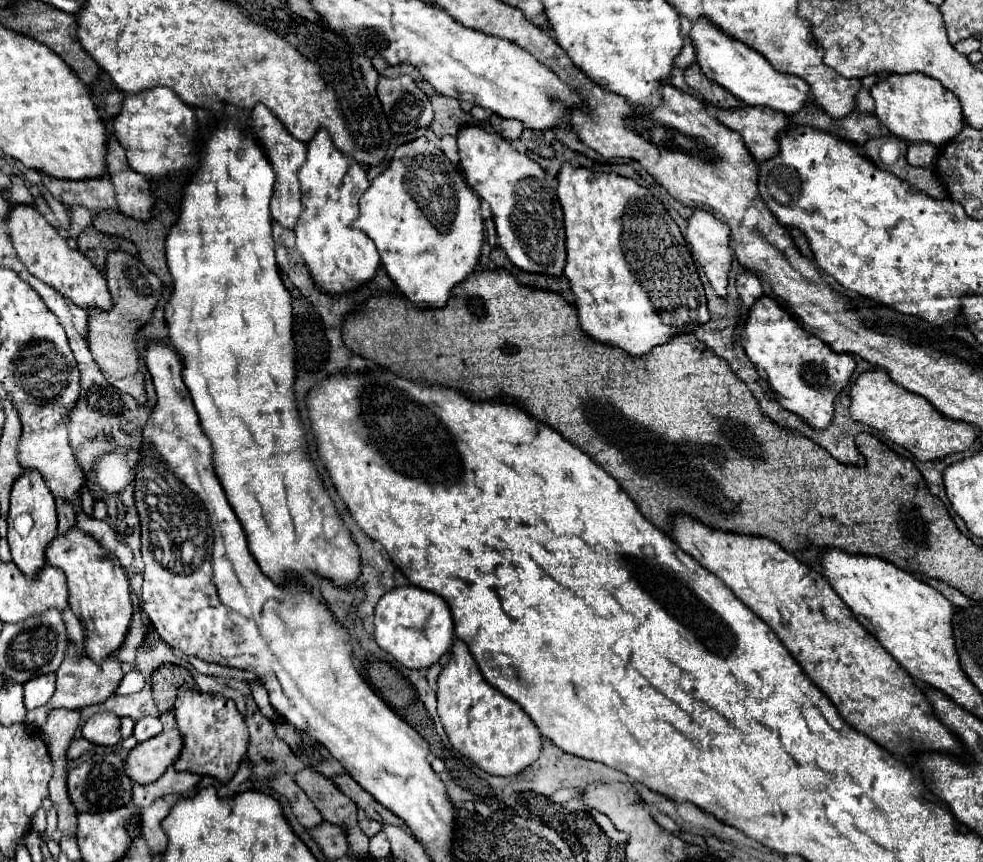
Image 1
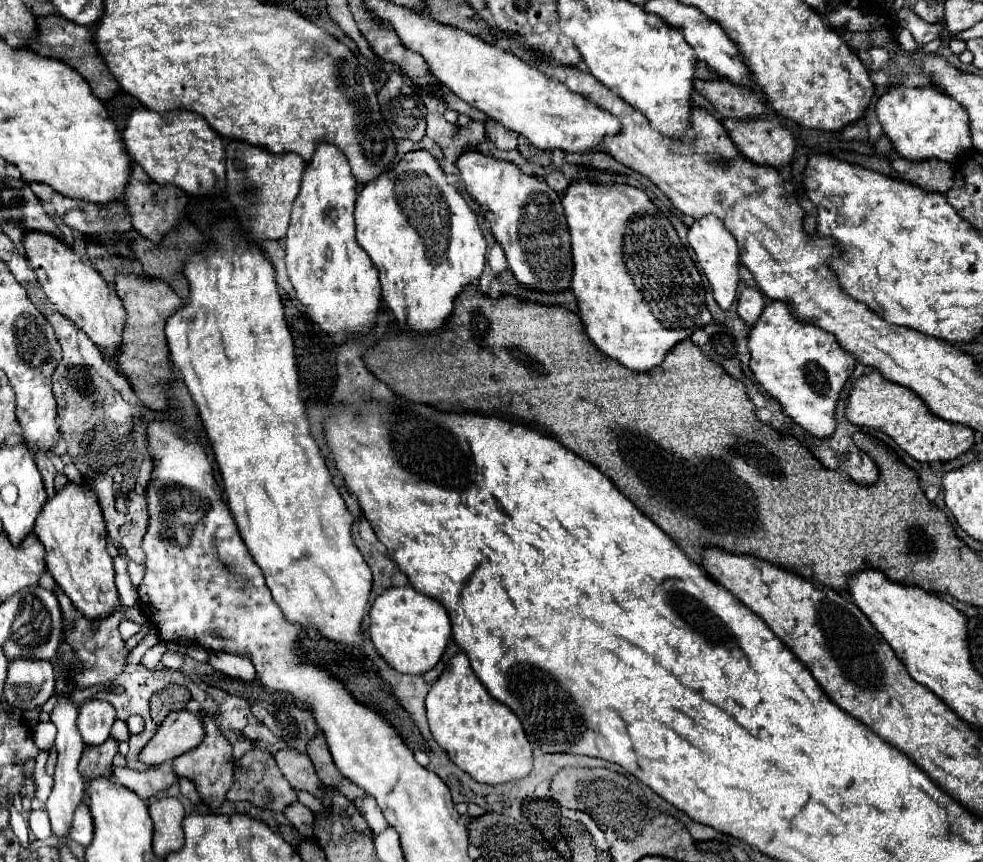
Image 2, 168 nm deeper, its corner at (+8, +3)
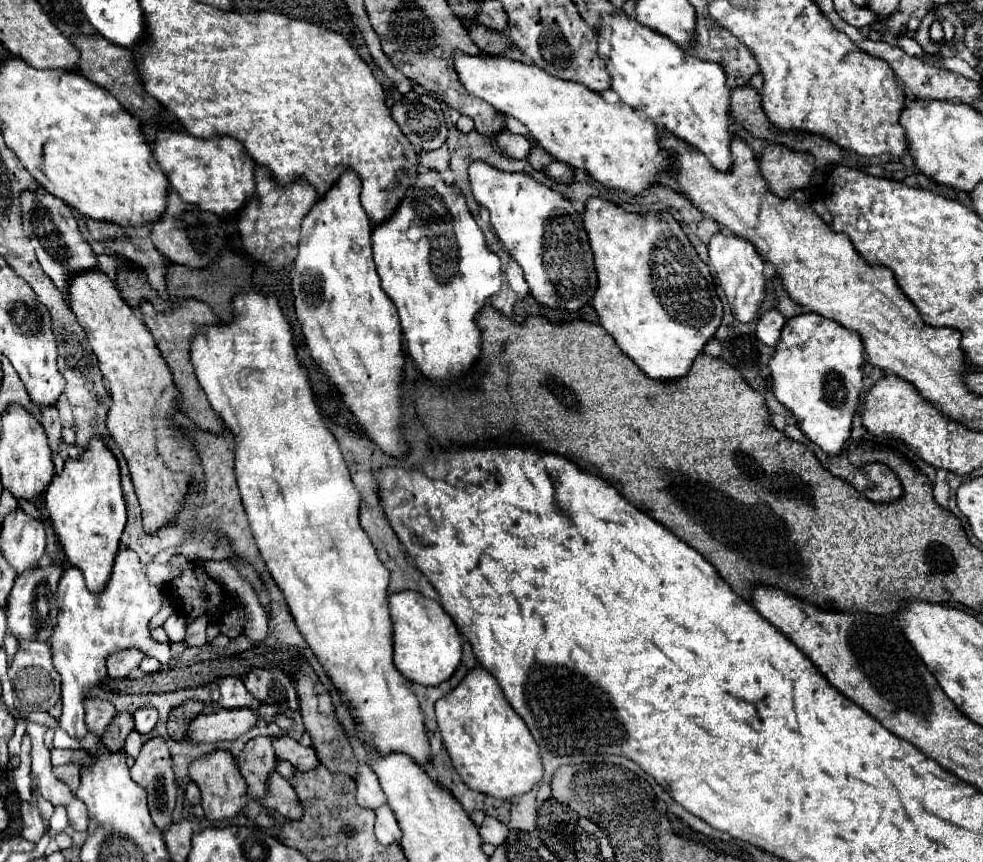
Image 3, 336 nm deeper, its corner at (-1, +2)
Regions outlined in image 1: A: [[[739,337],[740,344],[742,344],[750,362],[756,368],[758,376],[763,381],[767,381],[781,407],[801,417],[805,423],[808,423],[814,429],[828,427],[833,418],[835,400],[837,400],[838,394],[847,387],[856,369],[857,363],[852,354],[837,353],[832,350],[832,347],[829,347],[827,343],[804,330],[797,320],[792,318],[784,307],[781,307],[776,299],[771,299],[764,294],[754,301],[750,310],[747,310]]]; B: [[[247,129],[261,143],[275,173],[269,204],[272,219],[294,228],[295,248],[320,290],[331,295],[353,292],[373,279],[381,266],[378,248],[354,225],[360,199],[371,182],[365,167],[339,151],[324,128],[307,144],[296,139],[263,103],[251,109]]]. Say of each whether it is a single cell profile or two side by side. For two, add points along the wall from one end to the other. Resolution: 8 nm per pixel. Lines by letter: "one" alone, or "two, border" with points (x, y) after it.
A: one
B: two, border (307, 144), (306, 156), (297, 171), (301, 210), (294, 227)

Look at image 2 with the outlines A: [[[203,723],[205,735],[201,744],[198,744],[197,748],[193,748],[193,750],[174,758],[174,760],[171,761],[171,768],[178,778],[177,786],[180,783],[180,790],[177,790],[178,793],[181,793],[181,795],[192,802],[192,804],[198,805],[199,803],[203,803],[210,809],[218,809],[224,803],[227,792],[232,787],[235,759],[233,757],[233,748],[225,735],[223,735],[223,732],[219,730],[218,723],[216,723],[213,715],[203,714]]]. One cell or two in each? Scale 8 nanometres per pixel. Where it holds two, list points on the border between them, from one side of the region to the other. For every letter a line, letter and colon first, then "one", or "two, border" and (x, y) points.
A: two, border (178, 778), (180, 776), (186, 777), (195, 786), (201, 803)

